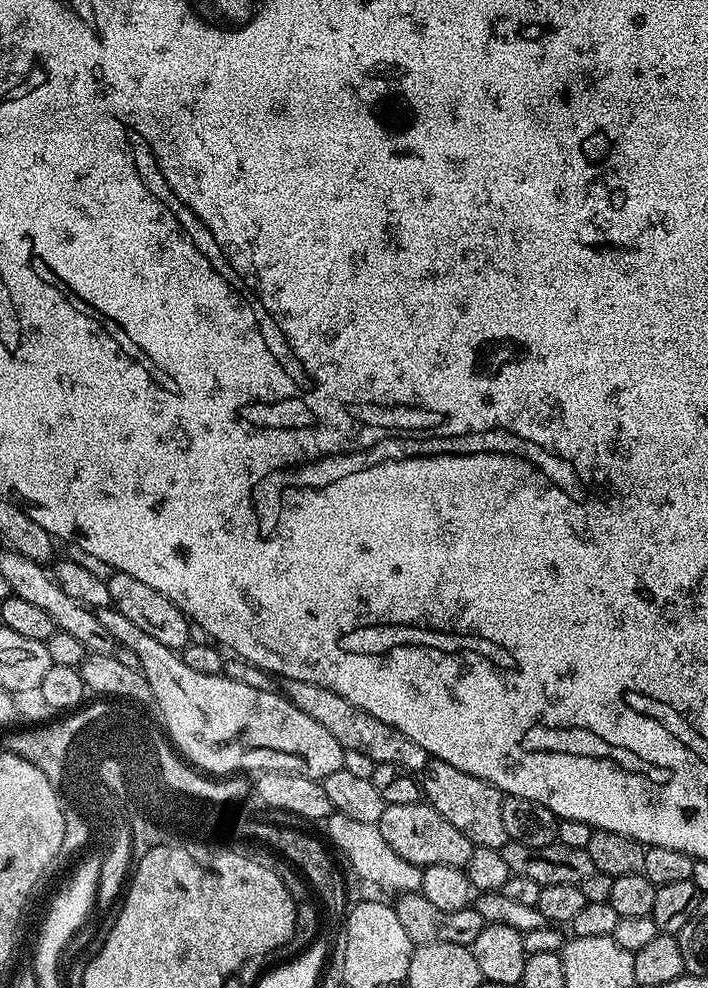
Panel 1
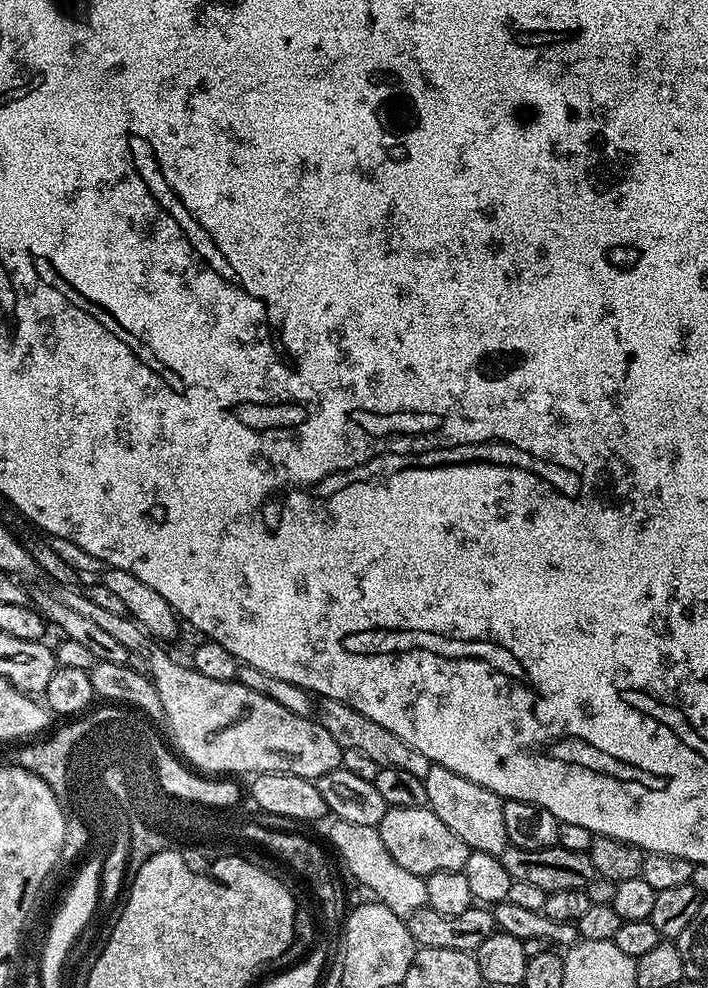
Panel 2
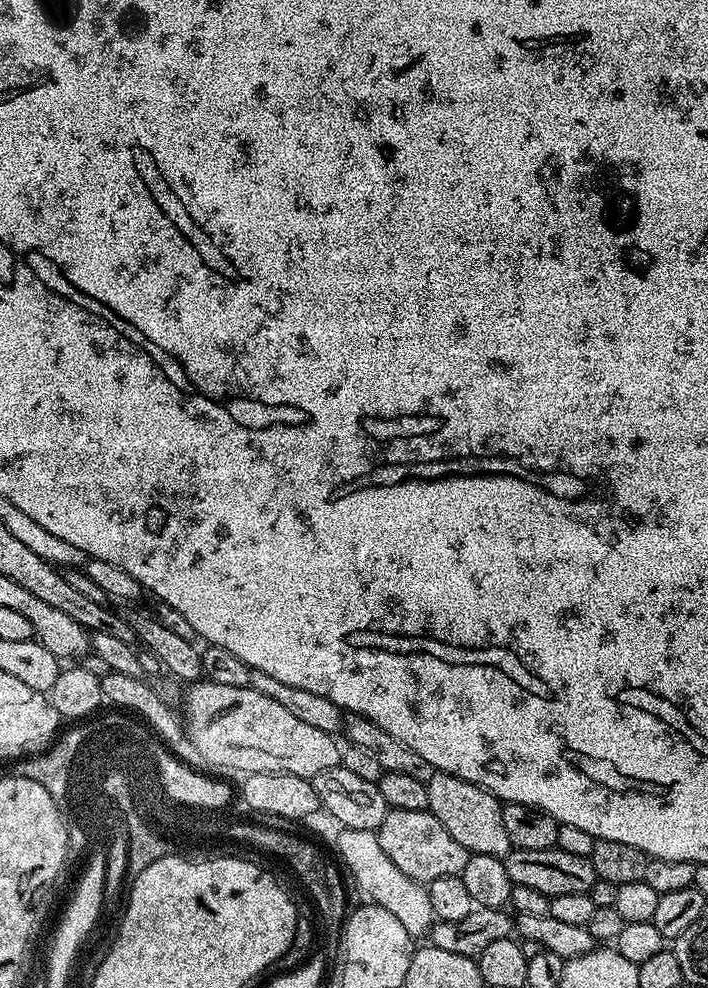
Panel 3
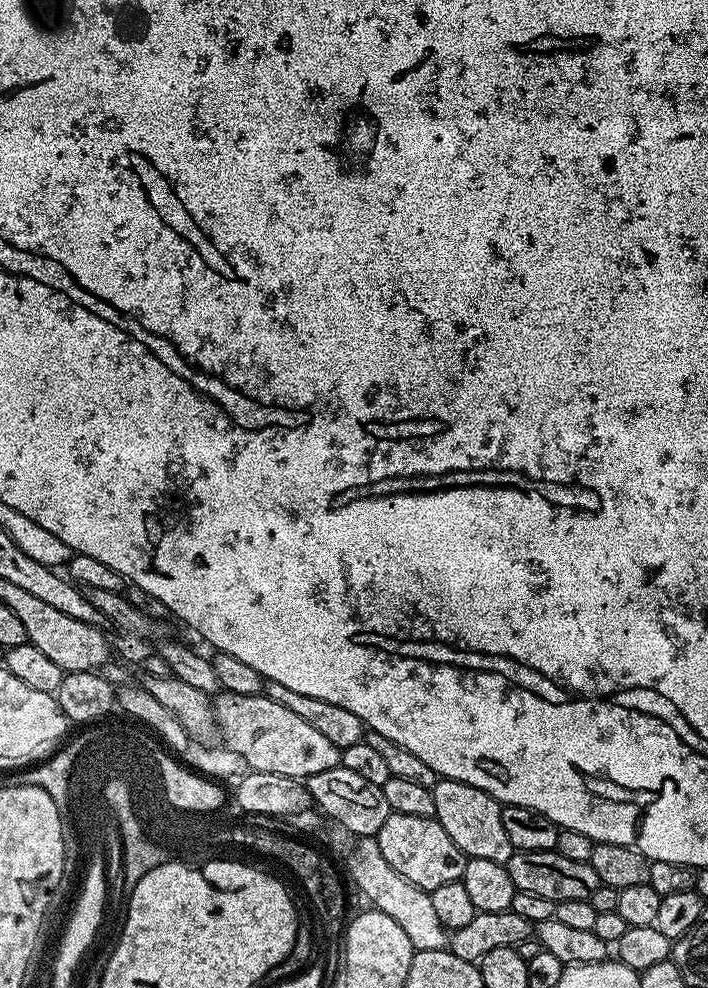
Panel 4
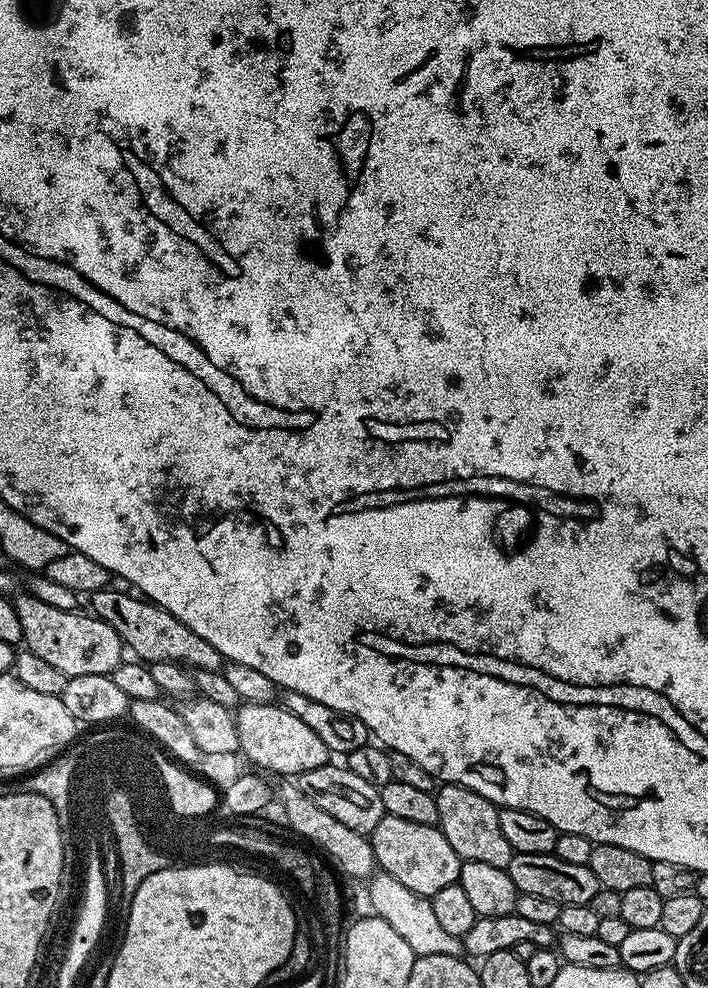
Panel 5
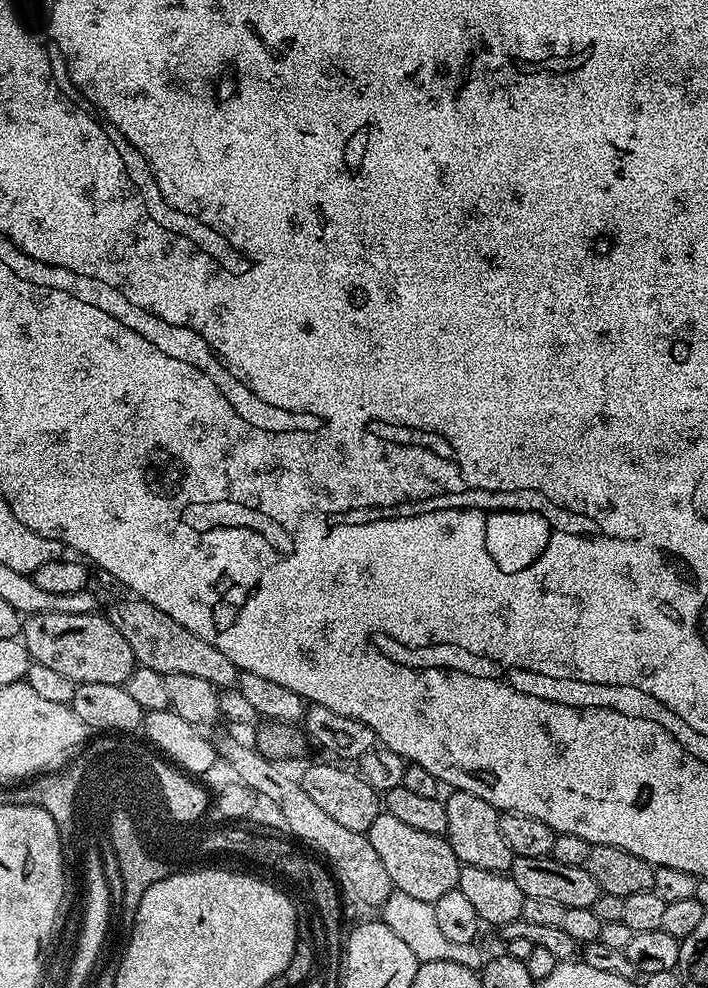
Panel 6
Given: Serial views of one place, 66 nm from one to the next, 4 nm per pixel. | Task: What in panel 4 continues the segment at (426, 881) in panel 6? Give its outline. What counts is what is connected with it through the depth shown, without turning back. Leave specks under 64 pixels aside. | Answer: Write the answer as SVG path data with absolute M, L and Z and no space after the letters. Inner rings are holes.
M389 812L386 822L382 822L382 830L378 830L374 839L378 842L378 850L382 850L382 858L406 878L406 882L414 882L422 890L432 893L438 886L446 886L446 882L454 882L462 878L469 857L464 855L458 846L454 846L454 838L442 830L435 818L417 818L415 814L398 814Z

